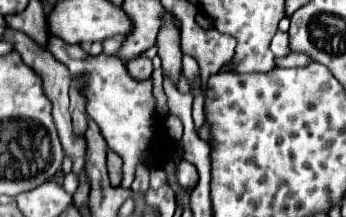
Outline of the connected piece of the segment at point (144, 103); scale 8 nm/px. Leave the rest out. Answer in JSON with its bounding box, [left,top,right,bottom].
[47,35,161,189]

